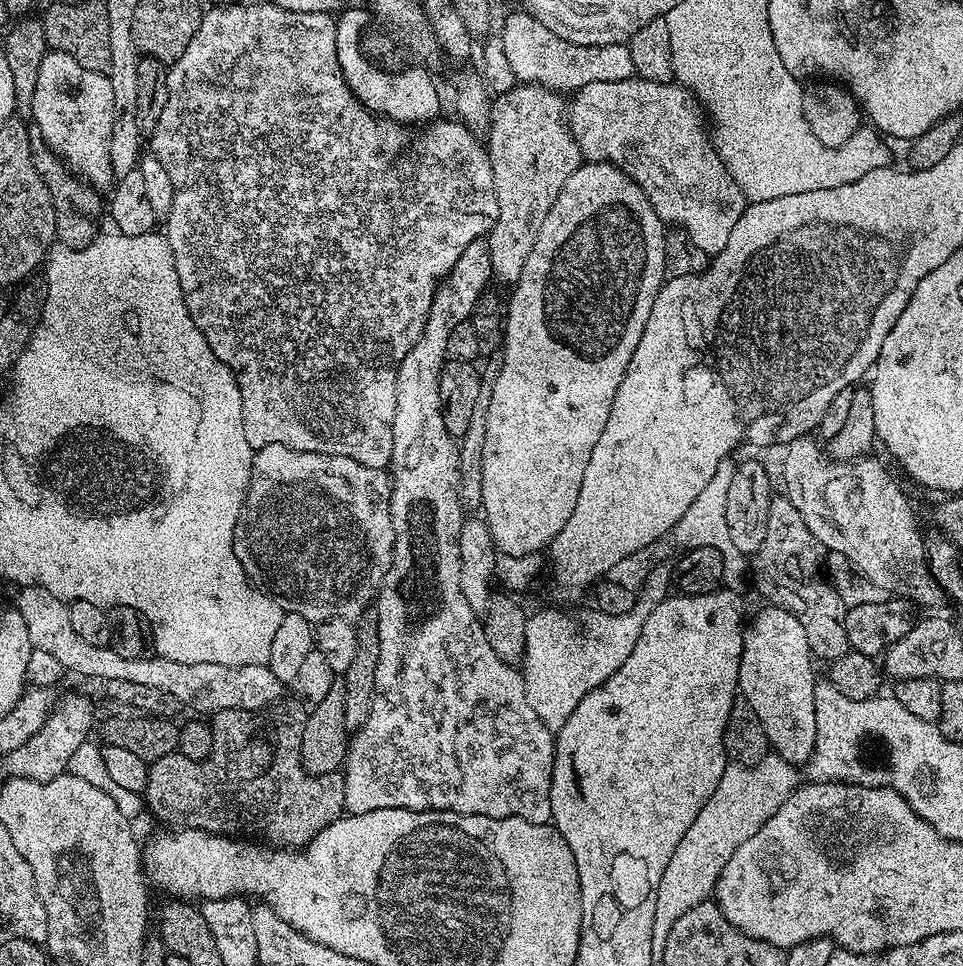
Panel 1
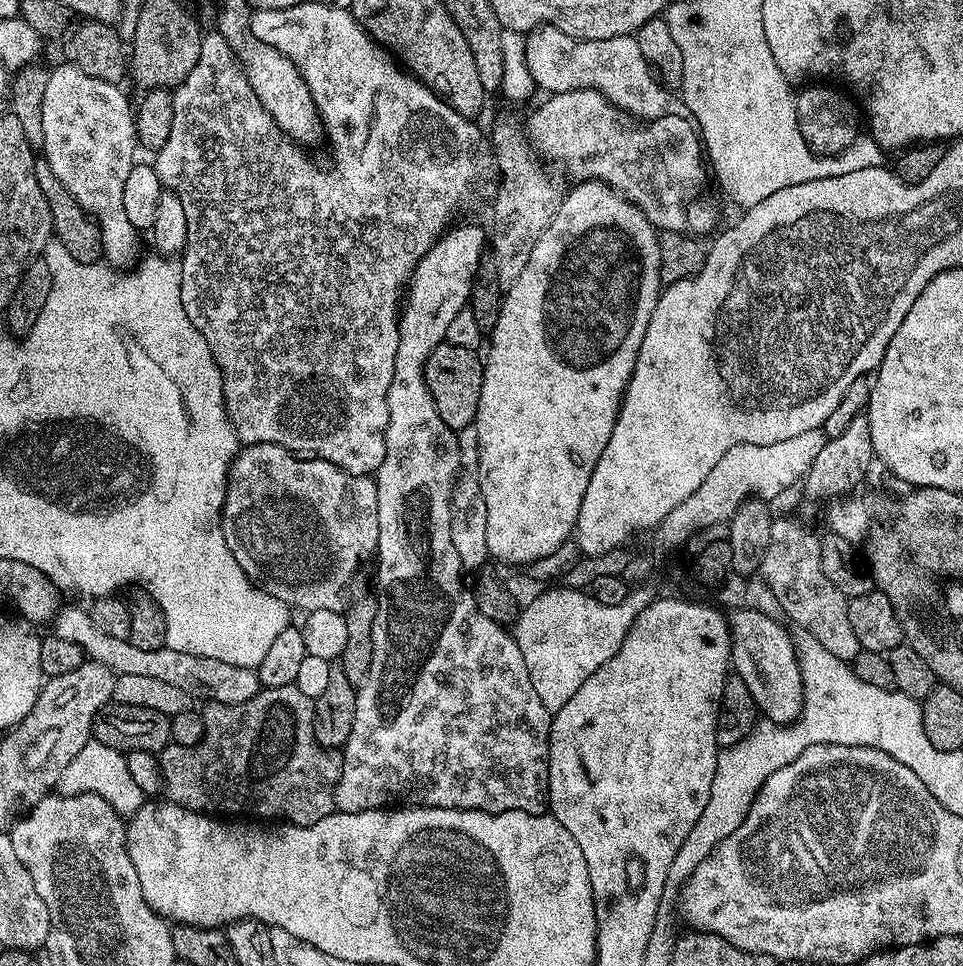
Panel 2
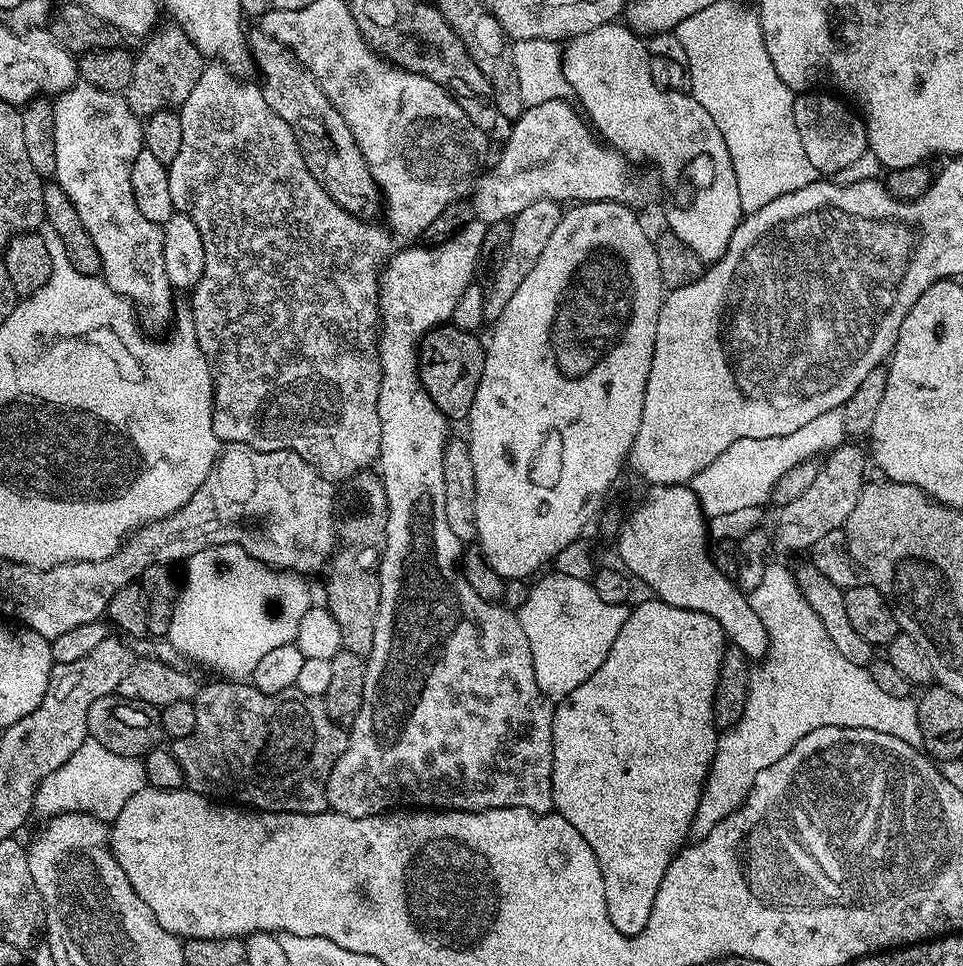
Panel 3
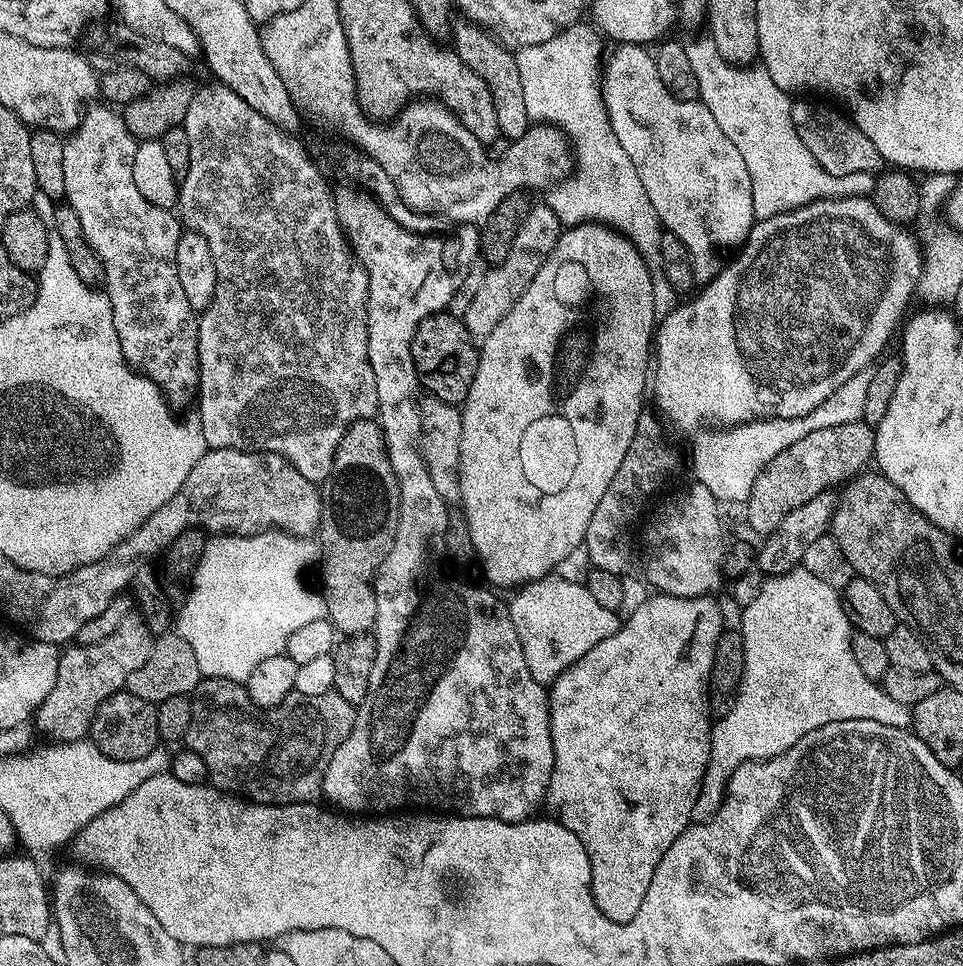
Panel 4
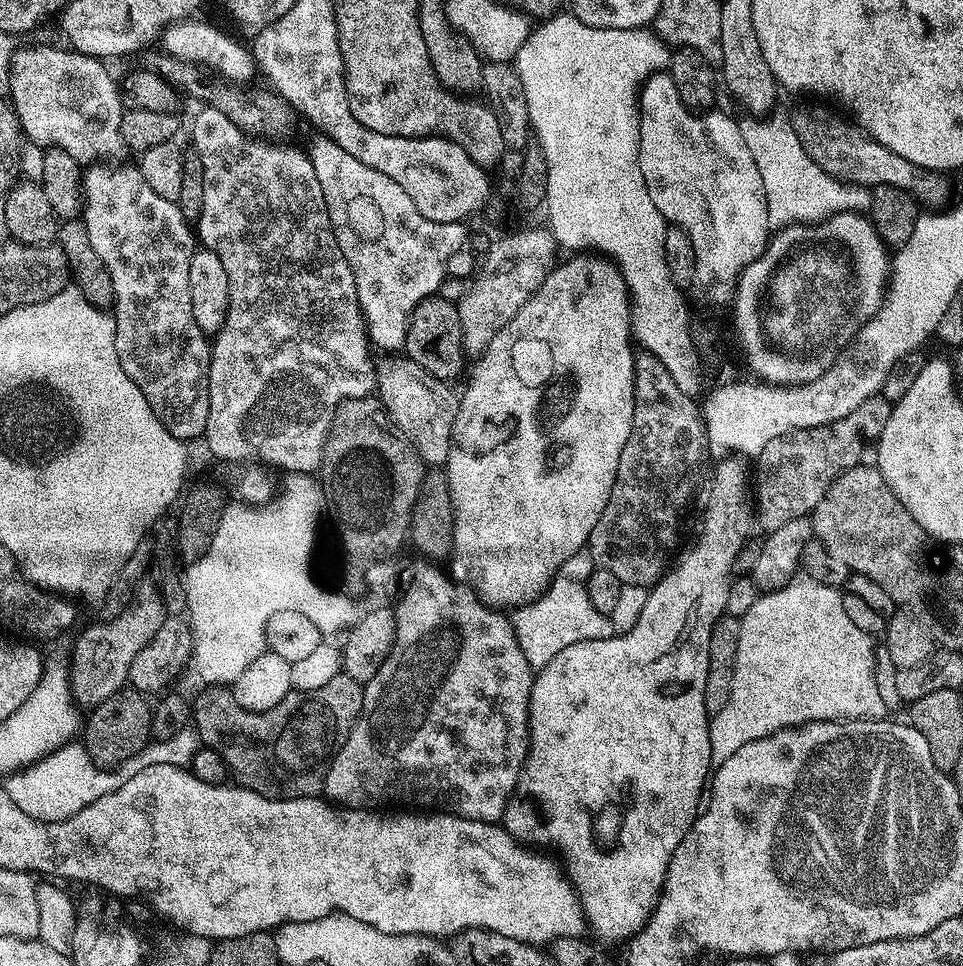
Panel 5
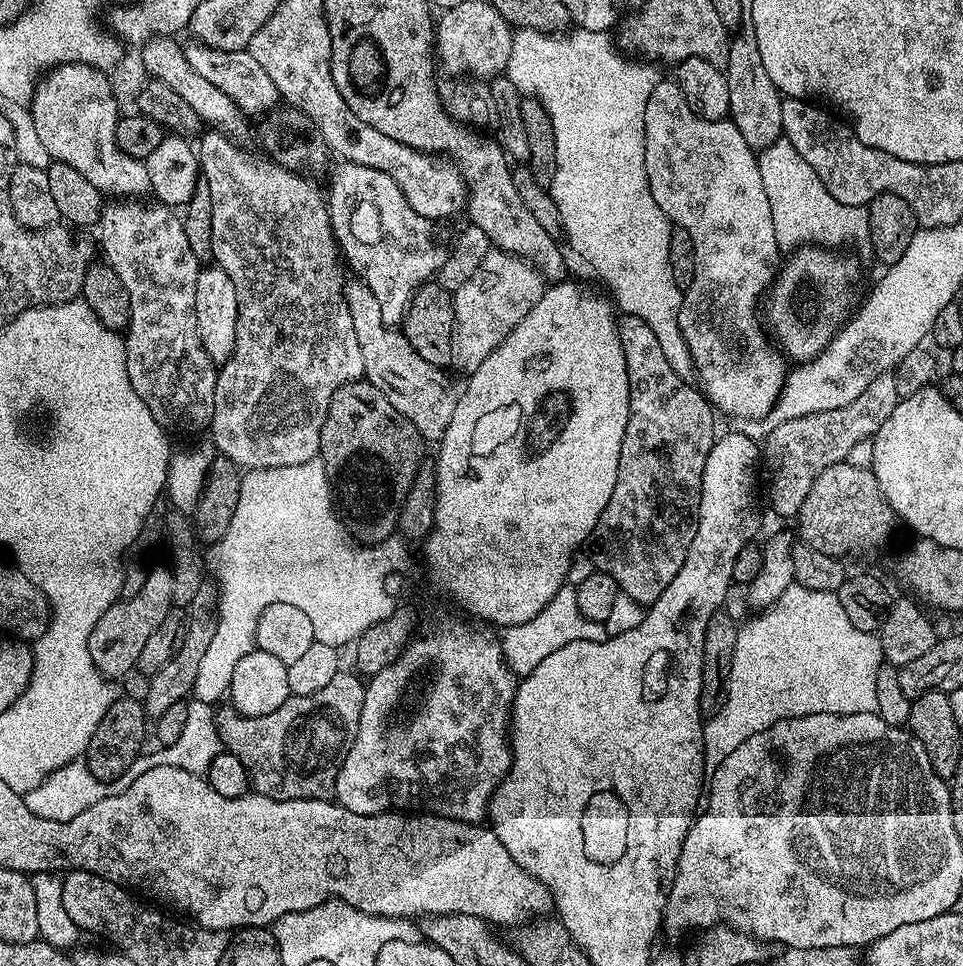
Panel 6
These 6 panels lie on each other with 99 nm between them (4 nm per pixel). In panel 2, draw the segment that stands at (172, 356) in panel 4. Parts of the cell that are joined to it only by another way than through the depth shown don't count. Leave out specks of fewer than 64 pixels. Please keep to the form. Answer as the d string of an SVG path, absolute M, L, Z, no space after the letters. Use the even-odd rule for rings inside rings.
M60 62L60 65L49 71L46 91L42 93L42 149L43 159L48 161L50 170L74 194L78 206L86 210L100 226L100 247L102 256L113 267L128 270L141 259L141 233L130 222L122 202L122 189L126 187L126 177L130 175L134 163L132 155L138 152L136 139L136 117L133 105L120 84L102 82L102 78L90 78L90 74L82 74L72 64Z

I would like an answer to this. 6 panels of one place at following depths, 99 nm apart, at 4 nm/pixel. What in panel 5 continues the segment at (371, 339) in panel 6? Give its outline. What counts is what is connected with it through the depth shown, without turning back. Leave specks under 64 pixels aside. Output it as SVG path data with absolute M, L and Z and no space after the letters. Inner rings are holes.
M411 362L396 364L393 368L381 367L378 372L378 399L387 410L396 429L414 446L421 460L428 466L447 465L452 449L452 431L458 418L460 396L455 387L434 378Z

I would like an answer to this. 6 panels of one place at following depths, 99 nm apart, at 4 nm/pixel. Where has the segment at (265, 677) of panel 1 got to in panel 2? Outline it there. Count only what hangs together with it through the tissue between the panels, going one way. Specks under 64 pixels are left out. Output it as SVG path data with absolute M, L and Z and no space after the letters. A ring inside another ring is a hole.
M61 607L54 616L54 635L66 639L79 646L88 660L97 660L117 676L122 674L147 674L150 678L162 678L162 682L170 682L170 686L178 686L186 694L197 701L213 704L241 704L261 690L256 669L246 666L230 666L230 662L218 662L218 658L202 658L182 654L167 646L158 650L138 650L128 639L110 637L100 630L91 620L89 613L82 607Z

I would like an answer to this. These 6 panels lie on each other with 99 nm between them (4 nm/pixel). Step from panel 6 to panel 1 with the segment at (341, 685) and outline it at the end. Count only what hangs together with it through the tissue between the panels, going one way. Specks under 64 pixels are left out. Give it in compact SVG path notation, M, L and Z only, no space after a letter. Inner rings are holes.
M277 702L256 712L222 710L211 713L214 750L206 759L191 760L174 751L166 754L166 758L149 763L146 790L142 794L147 811L152 811L164 823L161 825L173 829L197 828L215 836L251 838L276 848L303 849L318 833L326 830L326 826L345 815L346 786L343 771L312 776L304 768L300 747L306 708L300 702L284 703Z

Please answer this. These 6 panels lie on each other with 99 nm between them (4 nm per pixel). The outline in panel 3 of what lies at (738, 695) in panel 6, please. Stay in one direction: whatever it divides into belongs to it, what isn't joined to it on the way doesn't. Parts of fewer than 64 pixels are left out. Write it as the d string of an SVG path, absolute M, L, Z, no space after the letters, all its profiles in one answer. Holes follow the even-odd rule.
M776 562L769 563L766 574L762 574L762 582L758 590L748 596L754 614L762 620L768 635L768 654L759 661L760 664L751 669L746 694L746 710L742 710L742 718L733 728L723 729L716 741L716 753L708 771L708 781L704 784L704 793L698 802L698 810L694 814L694 822L690 833L693 841L706 838L718 822L722 822L730 814L740 808L741 802L748 797L754 778L766 766L774 766L778 758L782 758L810 730L818 730L822 726L842 726L843 728L865 728L878 730L882 734L894 734L894 738L902 738L902 742L922 745L922 730L918 726L917 701L909 698L899 700L886 694L877 686L871 671L862 666L854 666L838 654L836 644L830 642L830 634L826 634L826 626L822 626L822 618L814 614L810 602L796 585L793 569L783 568Z

